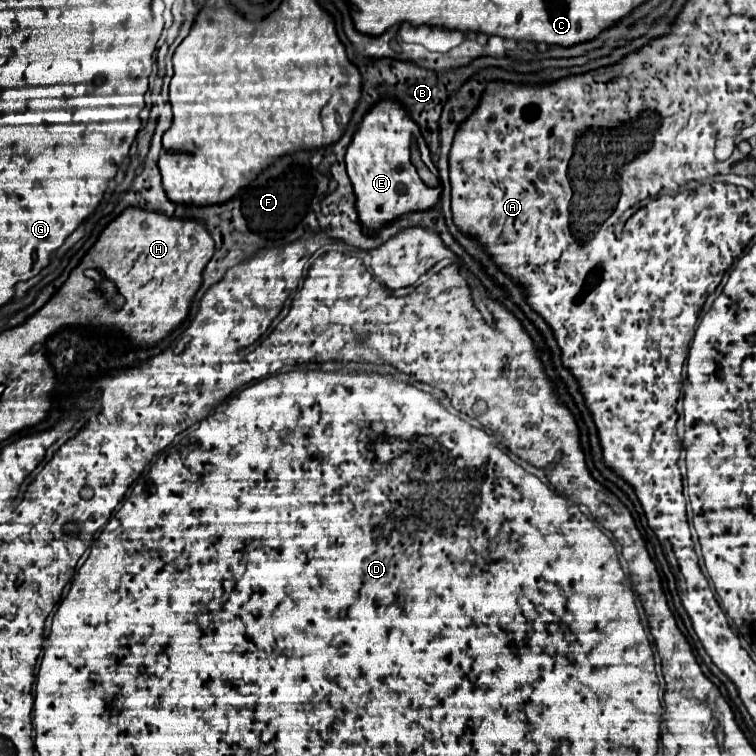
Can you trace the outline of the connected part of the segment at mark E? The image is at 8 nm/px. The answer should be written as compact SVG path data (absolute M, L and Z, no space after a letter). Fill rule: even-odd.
M384 100L378 102L362 120L358 132L354 134L348 152L346 152L346 168L348 176L354 186L356 196L356 210L362 222L364 234L376 234L376 230L382 230L382 226L394 222L396 218L408 214L408 212L426 212L436 206L442 190L440 188L428 188L414 164L410 162L410 150L412 144L420 150L422 162L438 174L436 166L430 160L430 150L420 134L420 128L410 120L406 110L398 106L398 102Z

